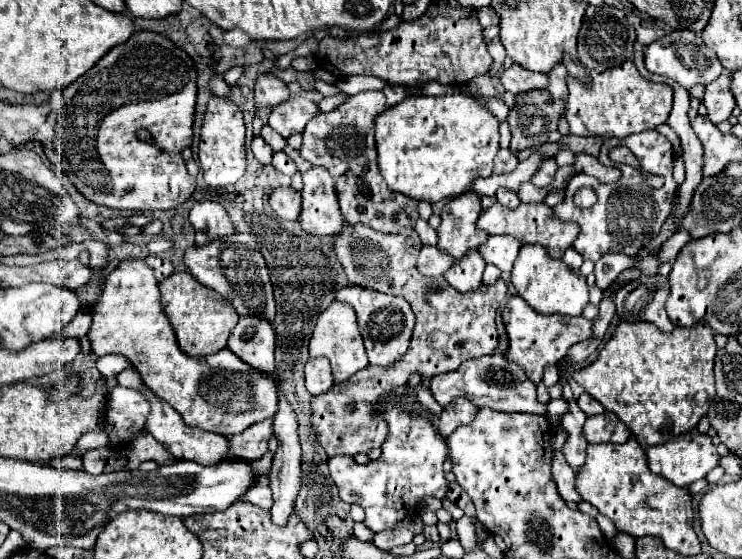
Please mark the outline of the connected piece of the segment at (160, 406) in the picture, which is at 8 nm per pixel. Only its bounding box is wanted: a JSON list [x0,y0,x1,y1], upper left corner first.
[117,366,229,464]

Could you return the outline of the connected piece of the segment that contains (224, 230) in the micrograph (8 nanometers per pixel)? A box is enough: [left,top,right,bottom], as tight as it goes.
[189,202,233,238]

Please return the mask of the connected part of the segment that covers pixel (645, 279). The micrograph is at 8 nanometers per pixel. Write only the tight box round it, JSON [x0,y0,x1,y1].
[615,276,675,332]

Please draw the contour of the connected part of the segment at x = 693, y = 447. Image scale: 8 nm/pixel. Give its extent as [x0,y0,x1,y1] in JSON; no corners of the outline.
[645,428,719,488]

